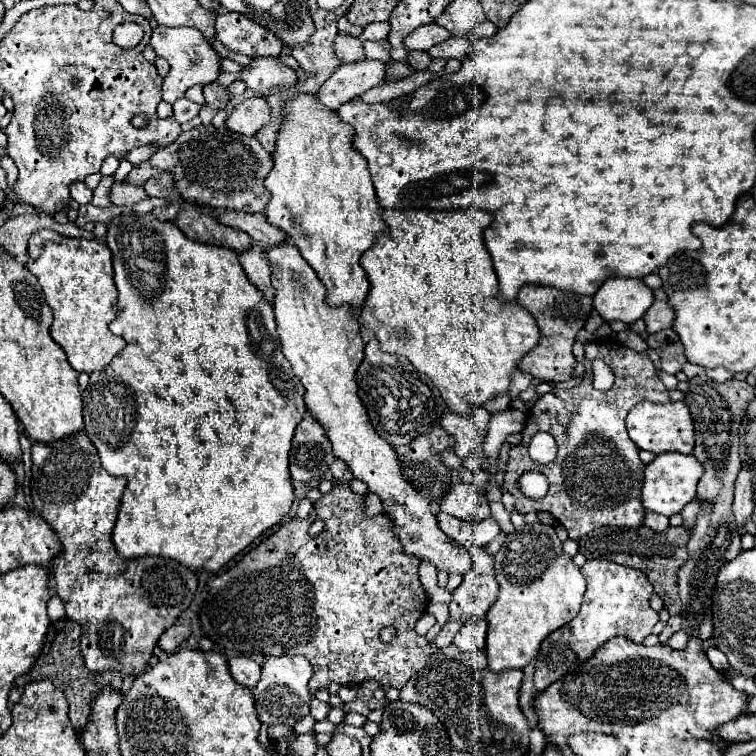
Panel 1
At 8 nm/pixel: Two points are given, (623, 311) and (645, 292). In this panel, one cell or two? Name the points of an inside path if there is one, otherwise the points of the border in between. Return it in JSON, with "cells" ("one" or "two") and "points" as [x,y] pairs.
{"cells":"one","points":[[628,312]]}

